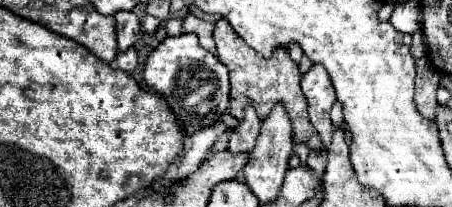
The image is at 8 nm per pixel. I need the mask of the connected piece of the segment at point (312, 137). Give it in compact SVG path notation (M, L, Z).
M219 20L215 24L215 44L217 44L217 58L227 66L231 76L231 100L229 100L229 114L237 120L243 120L245 106L253 106L257 110L257 116L265 120L275 104L283 104L287 110L287 116L293 124L293 140L303 142L309 146L309 150L321 152L323 144L309 124L307 118L307 100L301 92L301 72L299 66L289 58L289 52L285 48L277 48L269 60L265 60L259 52L249 48L243 38L239 38L231 24L227 20Z

